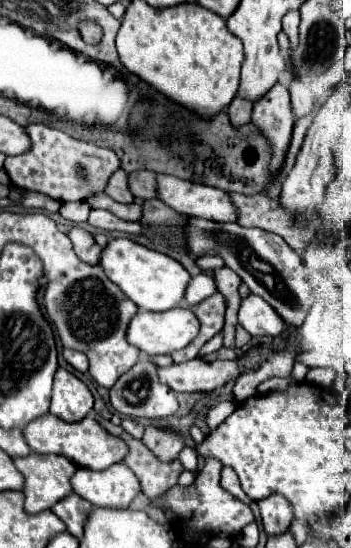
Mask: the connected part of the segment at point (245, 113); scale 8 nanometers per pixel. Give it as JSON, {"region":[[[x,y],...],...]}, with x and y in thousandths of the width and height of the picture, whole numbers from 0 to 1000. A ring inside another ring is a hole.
{"region":[[[670,177],[658,188],[652,188],[652,217],[664,228],[692,228],[692,224],[709,224],[715,221],[715,199],[721,199],[721,188],[709,181],[692,181],[692,177]]]}

